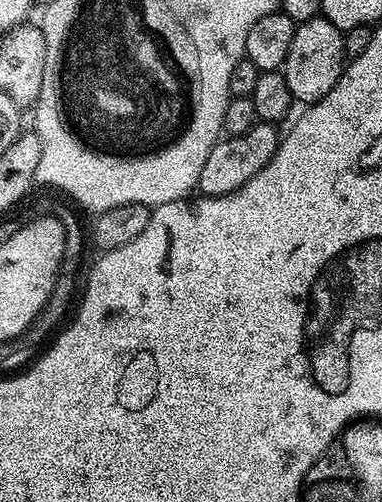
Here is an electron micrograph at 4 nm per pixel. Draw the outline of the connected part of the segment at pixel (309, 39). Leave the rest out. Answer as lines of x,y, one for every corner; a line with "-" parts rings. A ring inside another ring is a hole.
325,16
297,23
292,46
288,48
286,62
280,71
286,77
291,99
298,101
299,98
302,104
313,104
328,96
336,80
340,80
347,58
343,31
338,30
336,24
332,24

